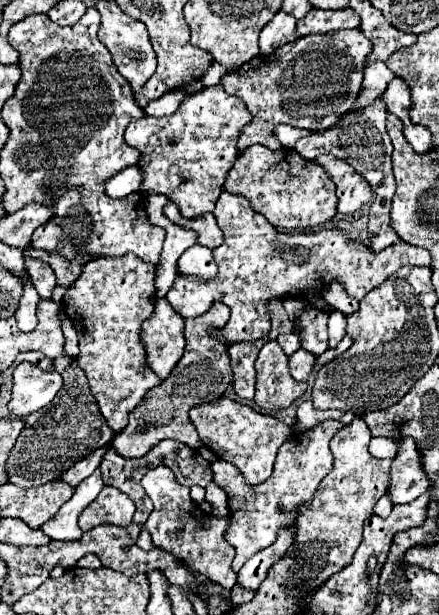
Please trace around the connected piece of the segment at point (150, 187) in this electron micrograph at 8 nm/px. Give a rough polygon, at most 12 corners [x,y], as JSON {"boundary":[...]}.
{"boundary":[[221,86],[133,120],[143,196],[213,212],[253,116]]}

